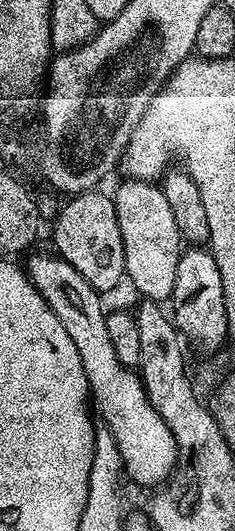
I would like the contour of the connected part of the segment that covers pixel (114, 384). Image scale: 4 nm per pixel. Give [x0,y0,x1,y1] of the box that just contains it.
[26,254,176,485]

